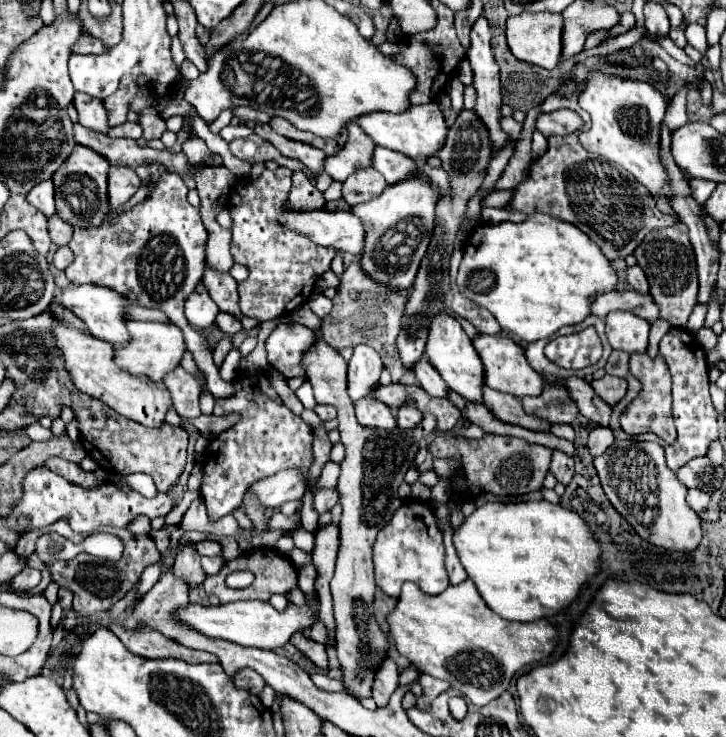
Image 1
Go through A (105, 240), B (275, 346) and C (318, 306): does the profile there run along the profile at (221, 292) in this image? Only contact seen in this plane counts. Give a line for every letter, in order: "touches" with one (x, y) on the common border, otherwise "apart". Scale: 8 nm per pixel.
A: touches (203, 270)
B: apart
C: apart

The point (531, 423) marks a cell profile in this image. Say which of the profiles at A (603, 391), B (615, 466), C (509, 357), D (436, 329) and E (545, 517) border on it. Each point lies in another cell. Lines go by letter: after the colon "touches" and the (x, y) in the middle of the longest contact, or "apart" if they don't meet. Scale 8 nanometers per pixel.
A: apart
B: apart
C: touches (501, 391)
D: touches (481, 393)
E: apart

